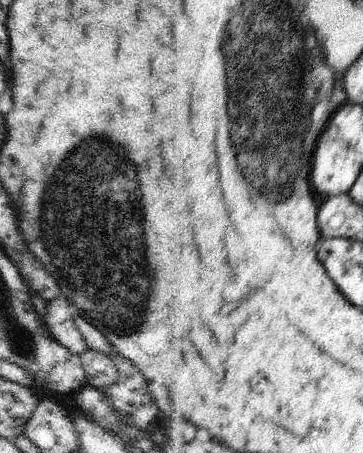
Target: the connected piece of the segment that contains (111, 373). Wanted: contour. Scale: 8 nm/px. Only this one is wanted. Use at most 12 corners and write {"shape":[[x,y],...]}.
{"shape":[[87,349],[80,355],[88,384],[118,386],[114,361]]}

